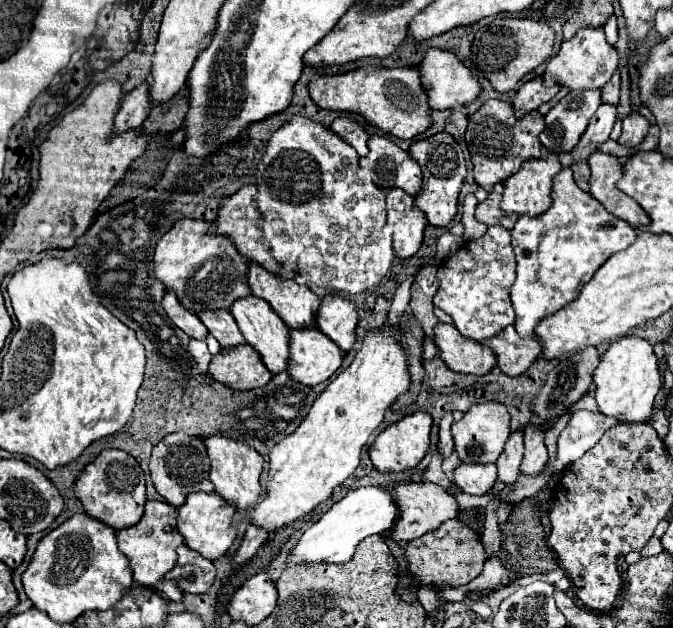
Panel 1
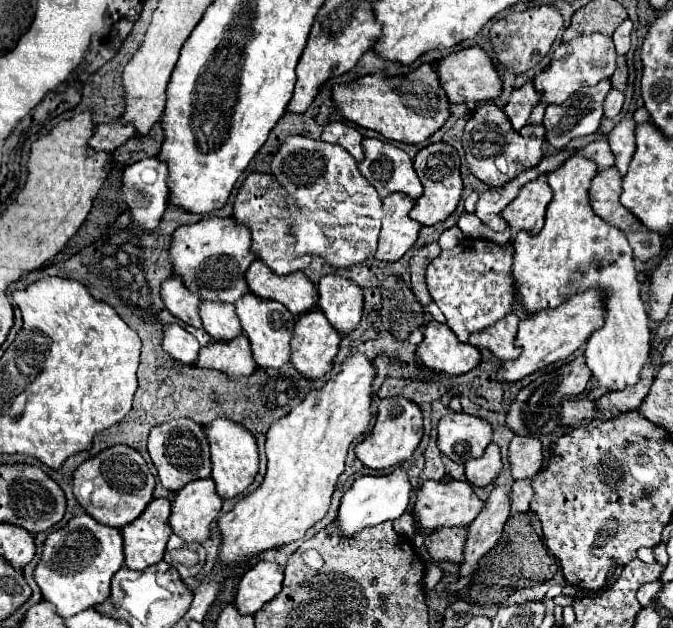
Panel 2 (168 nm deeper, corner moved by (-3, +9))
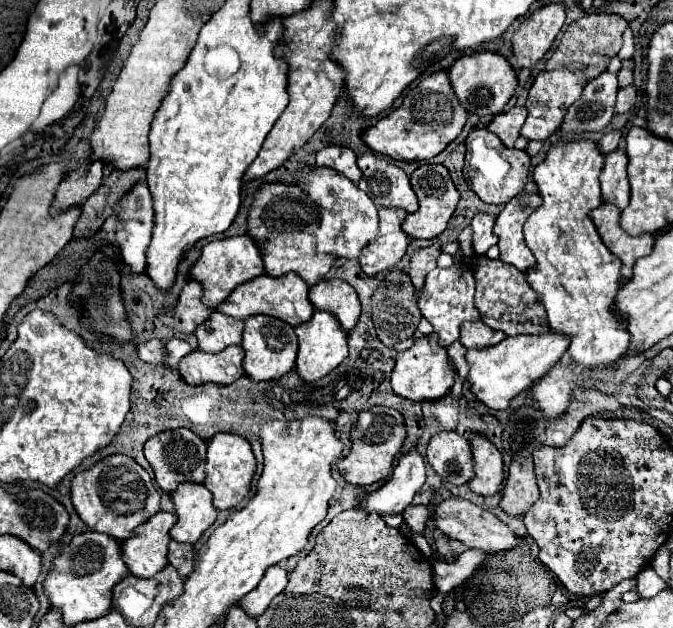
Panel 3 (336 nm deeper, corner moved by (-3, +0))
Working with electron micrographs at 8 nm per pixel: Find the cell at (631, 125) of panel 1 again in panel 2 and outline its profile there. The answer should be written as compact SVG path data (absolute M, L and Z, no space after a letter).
M623 119L609 135L609 147L615 155L615 169L625 177L627 165L635 153L635 121L633 119Z

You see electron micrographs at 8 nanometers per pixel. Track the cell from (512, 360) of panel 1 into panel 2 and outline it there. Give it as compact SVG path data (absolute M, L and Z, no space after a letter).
M509 313L495 325L491 325L483 331L471 333L469 345L485 347L493 355L497 355L501 361L511 361L521 351L513 345L513 337L517 335L517 325L519 325L519 317L515 313Z

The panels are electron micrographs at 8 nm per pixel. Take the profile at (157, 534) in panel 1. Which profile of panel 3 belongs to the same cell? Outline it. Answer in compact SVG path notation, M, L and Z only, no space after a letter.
M157 512L153 518L137 526L137 534L123 544L123 562L133 576L151 578L161 572L167 562L169 530L175 524L175 514Z

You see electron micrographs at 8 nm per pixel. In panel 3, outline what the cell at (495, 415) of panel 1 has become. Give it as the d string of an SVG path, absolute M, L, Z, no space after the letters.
M441 430L427 444L427 460L447 482L461 486L473 478L473 456L465 436L457 430Z

